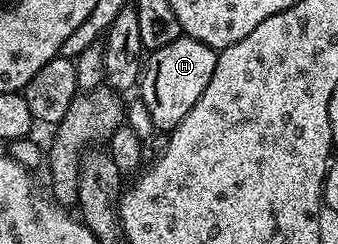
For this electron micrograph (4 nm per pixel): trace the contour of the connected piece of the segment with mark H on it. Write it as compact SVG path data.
M181 36L174 40L174 44L166 44L166 48L158 48L147 55L138 83L138 93L150 111L150 120L154 120L157 131L175 130L186 112L198 104L198 96L206 92L206 84L210 84L210 76L214 76L216 56L217 51L187 36Z

